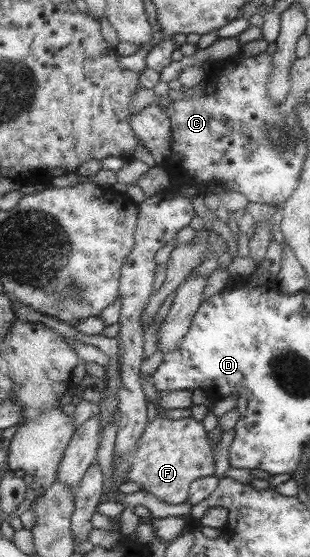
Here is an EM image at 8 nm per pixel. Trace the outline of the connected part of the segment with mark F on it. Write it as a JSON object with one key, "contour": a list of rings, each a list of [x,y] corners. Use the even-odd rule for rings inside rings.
{"contour":[[[159,407],[152,423],[147,423],[145,432],[137,444],[137,450],[129,452],[127,458],[113,459],[113,466],[129,465],[127,481],[143,486],[142,490],[155,495],[165,503],[179,505],[188,502],[190,486],[195,479],[213,476],[216,473],[216,459],[212,441],[203,423],[193,417],[171,420],[161,417]]]}

